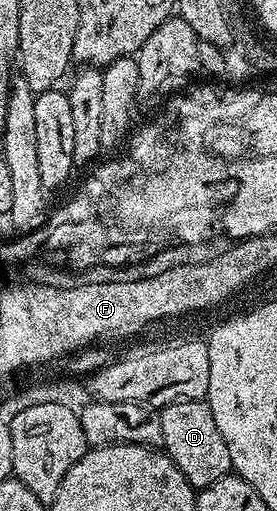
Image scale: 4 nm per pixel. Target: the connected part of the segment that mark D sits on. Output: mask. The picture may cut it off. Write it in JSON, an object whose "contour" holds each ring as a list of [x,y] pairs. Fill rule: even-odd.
{"contour":[[[184,398],[170,402],[158,411],[158,415],[161,420],[162,449],[173,460],[173,464],[177,464],[181,476],[189,480],[196,492],[232,473],[229,448],[225,448],[225,436],[221,436],[217,420],[213,420],[213,412],[207,407],[206,401]]]}

